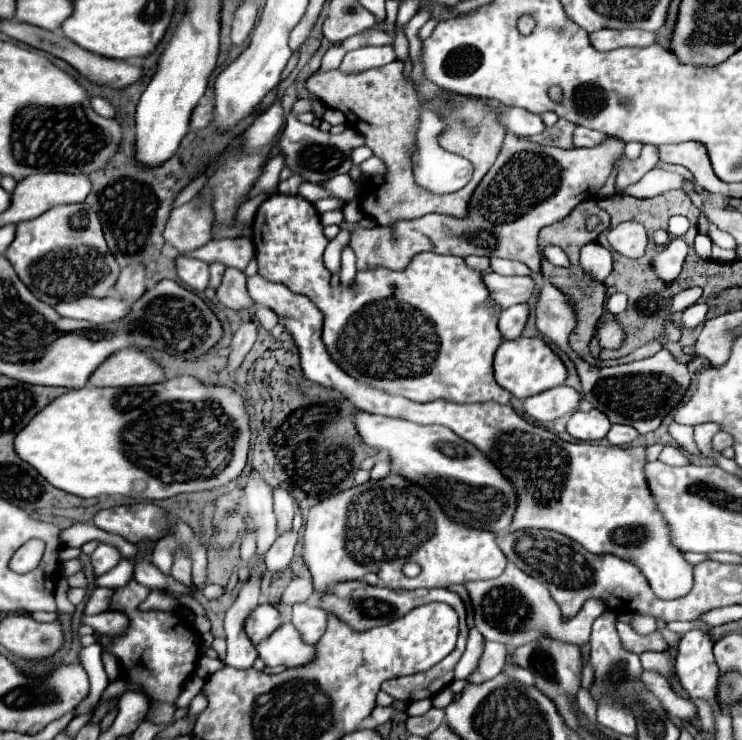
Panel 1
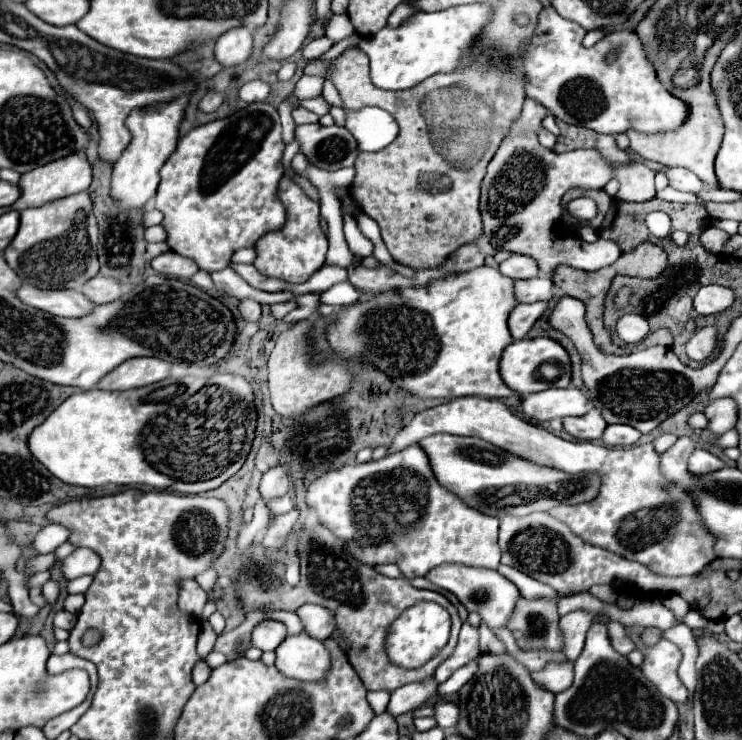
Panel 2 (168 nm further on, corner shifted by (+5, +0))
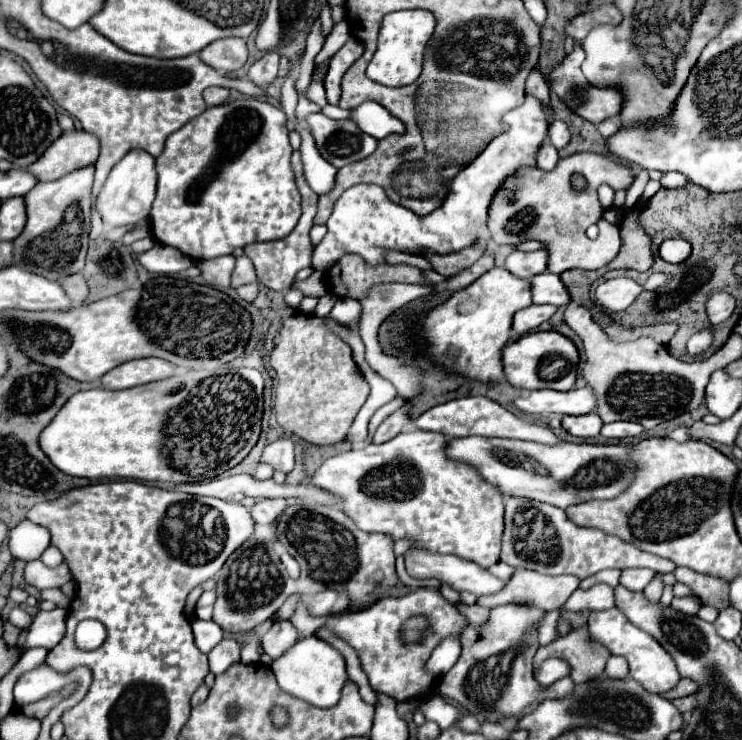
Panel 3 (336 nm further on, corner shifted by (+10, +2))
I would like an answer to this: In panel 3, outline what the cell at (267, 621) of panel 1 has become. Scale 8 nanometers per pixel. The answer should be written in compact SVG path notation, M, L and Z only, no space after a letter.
M278 620L272 624L272 628L262 638L262 648L270 658L280 656L286 652L296 640L300 638L298 630L288 620Z

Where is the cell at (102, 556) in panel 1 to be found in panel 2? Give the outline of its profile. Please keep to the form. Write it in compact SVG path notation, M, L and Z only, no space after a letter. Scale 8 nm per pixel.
M75 548L67 558L61 560L61 574L65 580L73 580L85 574L95 574L101 560L89 548Z

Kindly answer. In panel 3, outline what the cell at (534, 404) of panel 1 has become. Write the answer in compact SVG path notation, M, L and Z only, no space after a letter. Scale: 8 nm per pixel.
M574 388L568 392L558 390L532 390L528 396L516 398L514 406L526 414L588 414L596 410L596 396L590 388Z

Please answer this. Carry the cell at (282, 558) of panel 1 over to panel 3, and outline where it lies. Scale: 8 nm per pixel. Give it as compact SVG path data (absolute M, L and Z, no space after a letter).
M274 498L274 500L260 500L250 508L250 514L256 524L272 524L278 520L278 516L284 512L286 500L284 498Z

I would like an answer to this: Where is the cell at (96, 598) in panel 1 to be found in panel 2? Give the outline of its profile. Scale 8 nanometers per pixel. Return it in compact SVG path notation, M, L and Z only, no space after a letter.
M83 594L67 596L67 598L65 598L65 604L63 604L63 610L71 612L71 614L79 614L79 610L81 610L83 602L85 602L85 596L83 596Z

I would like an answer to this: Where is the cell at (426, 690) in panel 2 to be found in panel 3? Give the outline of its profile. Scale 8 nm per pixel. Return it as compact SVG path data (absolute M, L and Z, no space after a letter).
M446 638L440 642L440 646L432 652L430 660L426 662L426 670L432 676L444 676L458 660L460 656L460 642L456 638Z

